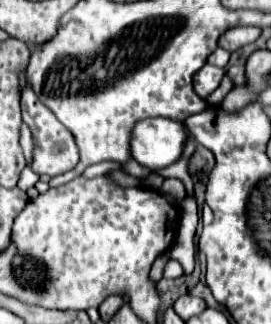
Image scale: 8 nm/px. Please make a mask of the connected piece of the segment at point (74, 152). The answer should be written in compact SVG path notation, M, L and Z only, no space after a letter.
M26 87L22 95L22 121L30 127L34 137L34 159L32 159L34 173L56 177L60 173L70 171L78 163L78 149L72 133L68 133L68 129L64 129L64 125L60 125L60 121L44 105L40 105L38 97L30 87Z

